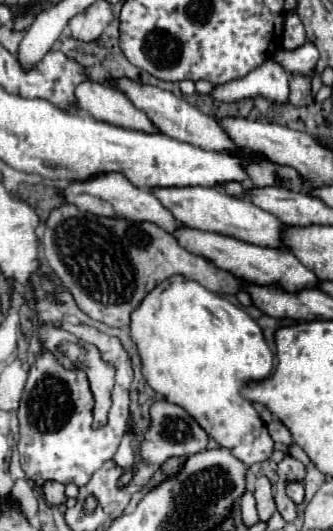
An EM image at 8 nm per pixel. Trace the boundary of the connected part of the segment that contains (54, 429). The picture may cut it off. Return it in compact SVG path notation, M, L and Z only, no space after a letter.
M59 324L63 330L75 334L79 340L89 342L99 348L101 358L115 368L115 388L113 388L113 404L107 414L107 424L101 428L93 428L93 394L89 388L89 380L83 370L67 370L59 364L55 354L43 348L25 382L25 390L21 396L21 404L17 410L19 418L19 454L21 466L37 486L43 486L45 480L57 480L61 484L77 484L83 486L89 482L95 470L103 466L103 462L111 460L117 452L121 436L127 428L129 418L129 386L133 382L133 368L129 352L123 348L117 336L109 336L87 324Z

